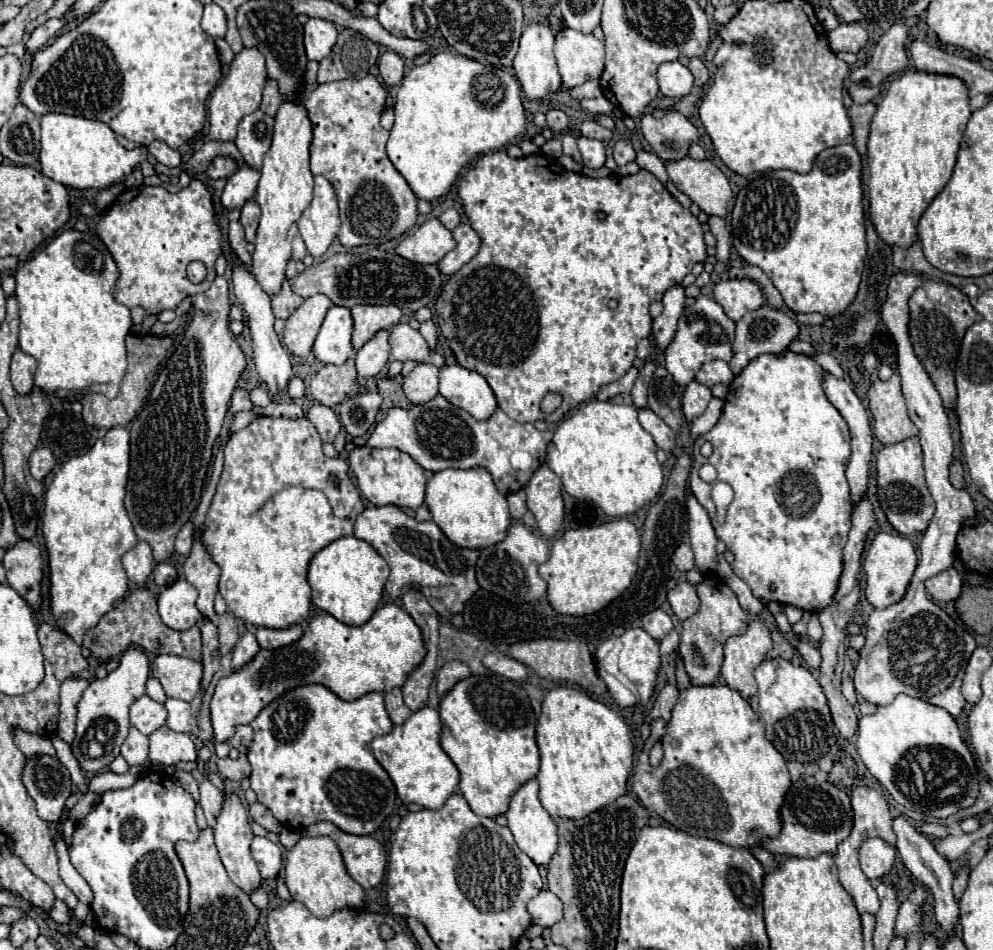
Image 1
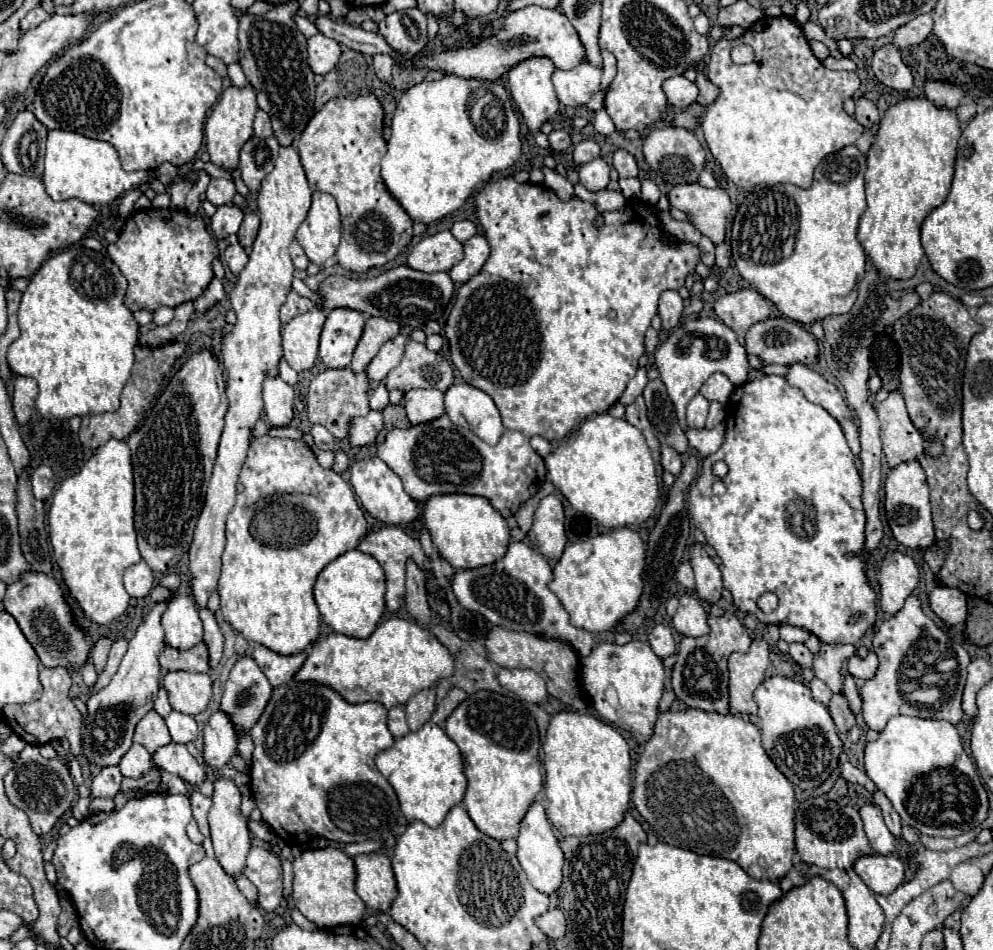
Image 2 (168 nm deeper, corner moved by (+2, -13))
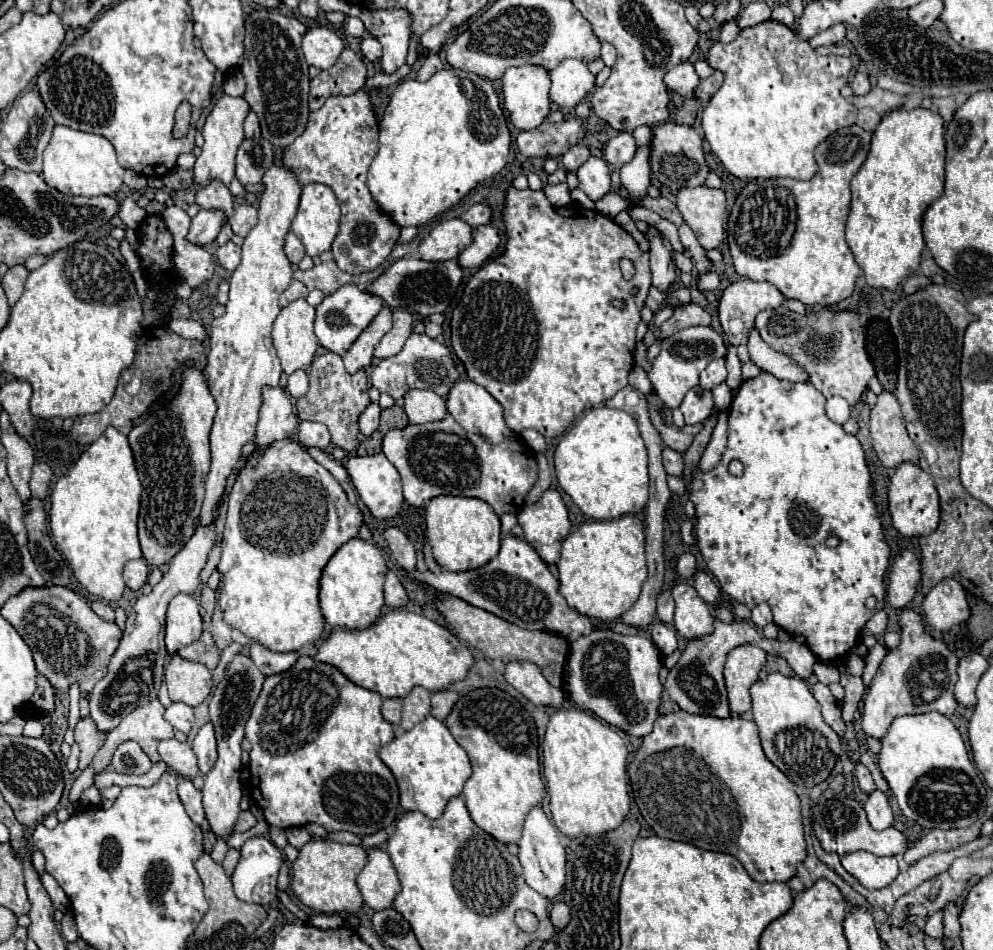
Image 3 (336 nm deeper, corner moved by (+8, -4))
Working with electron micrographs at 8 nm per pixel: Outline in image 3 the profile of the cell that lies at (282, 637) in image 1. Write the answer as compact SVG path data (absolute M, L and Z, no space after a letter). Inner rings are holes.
M254 642L250 648L250 658L254 660L254 664L260 668L260 672L264 676L270 674L280 674L286 672L290 666L294 666L294 662L300 658L300 652L272 652L268 648L264 648L262 644Z

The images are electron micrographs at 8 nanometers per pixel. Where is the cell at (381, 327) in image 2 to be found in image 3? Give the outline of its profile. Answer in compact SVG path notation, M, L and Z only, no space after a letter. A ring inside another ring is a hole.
M384 306L378 312L378 318L374 318L374 322L370 322L370 326L358 336L358 342L354 342L354 346L350 346L350 350L344 354L344 366L350 374L374 362L372 350L390 328L392 328L392 312L390 308Z

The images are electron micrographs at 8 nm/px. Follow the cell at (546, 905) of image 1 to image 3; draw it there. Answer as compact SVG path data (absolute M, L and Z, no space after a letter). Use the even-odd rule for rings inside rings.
M554 902L550 908L550 922L554 928L562 930L570 922L570 910L564 902Z

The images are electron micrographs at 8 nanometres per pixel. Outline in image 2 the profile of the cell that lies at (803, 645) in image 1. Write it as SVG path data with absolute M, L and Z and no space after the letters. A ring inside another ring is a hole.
M814 679L814 681L808 683L808 687L810 687L814 699L820 701L824 707L828 707L828 703L830 703L830 699L832 699L832 691L828 689L828 685L826 685L824 681L820 681L820 679Z

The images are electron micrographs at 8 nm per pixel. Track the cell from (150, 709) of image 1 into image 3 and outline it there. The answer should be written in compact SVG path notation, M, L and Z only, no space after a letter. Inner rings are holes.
M152 700L152 702L148 702L146 706L140 706L140 708L136 708L132 714L128 714L128 716L122 720L122 724L120 724L116 730L112 730L112 732L108 734L104 746L102 746L102 748L98 750L98 754L94 756L94 762L90 762L90 766L86 766L86 770L82 770L82 772L78 774L76 782L74 782L72 788L70 788L70 800L72 800L72 802L78 802L82 790L86 790L86 788L90 788L90 786L94 784L94 776L100 774L100 772L104 772L104 770L108 768L114 750L116 750L122 742L126 742L126 740L138 742L140 748L146 752L146 756L148 756L154 764L160 762L160 754L158 754L158 750L156 750L156 748L158 748L158 742L160 742L162 738L174 738L174 728L164 720L162 714L164 714L164 706L162 706L158 700Z

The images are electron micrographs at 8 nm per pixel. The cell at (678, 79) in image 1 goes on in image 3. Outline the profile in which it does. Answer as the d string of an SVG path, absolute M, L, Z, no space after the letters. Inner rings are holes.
M682 62L682 64L674 66L664 76L664 84L668 86L668 90L672 90L680 96L690 94L698 86L698 82L700 82L700 78L694 72L694 66L690 62Z

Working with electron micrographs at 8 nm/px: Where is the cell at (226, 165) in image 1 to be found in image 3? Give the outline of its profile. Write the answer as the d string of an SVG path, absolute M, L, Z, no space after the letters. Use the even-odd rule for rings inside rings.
M210 180L206 186L196 190L196 202L200 204L200 208L208 208L208 210L224 210L226 216L230 218L234 212L234 196L230 194L230 188L218 180Z

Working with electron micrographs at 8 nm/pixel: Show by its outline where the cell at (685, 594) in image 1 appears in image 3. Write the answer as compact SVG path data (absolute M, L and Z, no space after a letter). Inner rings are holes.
M676 584L672 588L672 596L676 602L674 626L682 638L690 640L714 630L714 616L710 612L710 606L696 594L690 584Z

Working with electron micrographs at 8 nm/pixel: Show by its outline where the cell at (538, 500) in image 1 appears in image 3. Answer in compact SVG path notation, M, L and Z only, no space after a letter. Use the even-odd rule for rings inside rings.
M546 490L536 504L520 510L518 524L524 530L524 538L542 556L542 560L556 564L560 558L562 540L570 532L568 510L560 494L556 490Z

